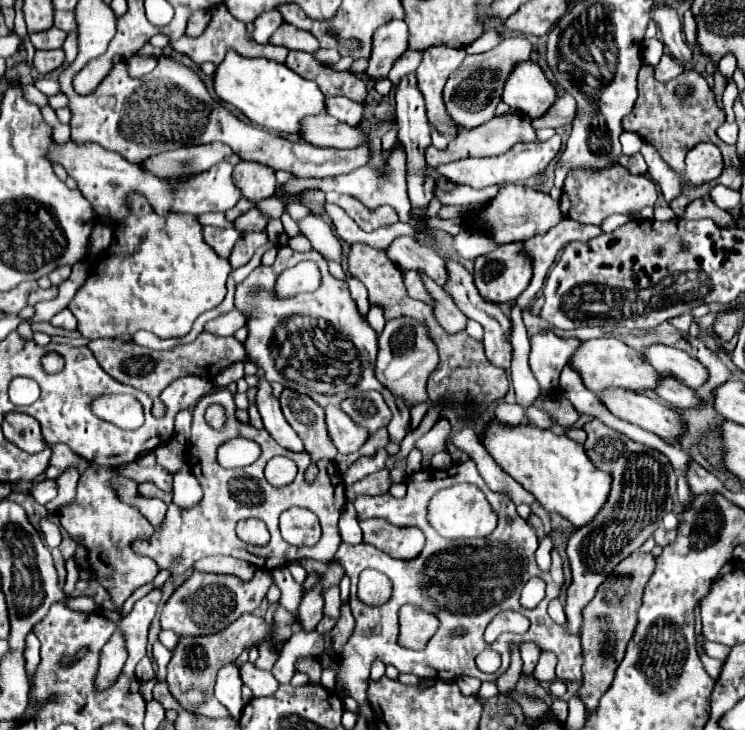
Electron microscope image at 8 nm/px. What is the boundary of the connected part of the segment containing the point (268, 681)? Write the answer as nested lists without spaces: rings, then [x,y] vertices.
[[[246,661],[240,667],[240,677],[244,681],[244,685],[248,685],[254,693],[254,697],[262,697],[262,695],[270,695],[274,693],[274,689],[278,689],[278,681],[274,679],[274,675],[270,671],[262,671],[258,669],[254,663]]]

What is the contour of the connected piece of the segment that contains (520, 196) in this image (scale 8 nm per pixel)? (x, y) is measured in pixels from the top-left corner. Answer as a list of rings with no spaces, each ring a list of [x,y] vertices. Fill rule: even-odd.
[[[504,185],[500,193],[488,203],[488,207],[482,209],[478,215],[482,219],[482,229],[488,231],[488,235],[494,237],[498,245],[526,241],[534,235],[544,235],[548,229],[556,227],[564,219],[558,203],[548,193],[526,185]]]

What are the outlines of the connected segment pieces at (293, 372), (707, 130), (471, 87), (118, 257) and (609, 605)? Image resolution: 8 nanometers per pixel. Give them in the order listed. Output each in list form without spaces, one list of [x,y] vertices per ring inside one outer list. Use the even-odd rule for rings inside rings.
[[[280,247],[272,265],[258,265],[242,283],[236,285],[234,309],[248,313],[248,339],[244,347],[264,371],[266,381],[276,381],[284,387],[300,391],[312,397],[320,407],[338,405],[350,397],[350,391],[378,391],[384,395],[384,401],[392,411],[392,421],[388,425],[390,441],[396,445],[402,443],[410,425],[410,411],[374,377],[378,335],[360,317],[356,303],[350,297],[348,283],[328,273],[328,265],[318,251],[312,249],[308,253],[298,253],[290,247]],[[302,259],[312,259],[318,263],[322,273],[320,289],[288,299],[276,297],[274,285],[278,275]]]
[[[644,65],[638,73],[638,99],[628,117],[622,119],[622,127],[626,131],[634,131],[642,141],[656,147],[660,157],[670,167],[684,167],[684,157],[694,147],[694,141],[712,141],[718,145],[716,129],[724,123],[724,111],[714,101],[714,91],[706,83],[706,79],[696,71],[684,71],[680,77],[670,81],[658,81],[654,77],[654,67]],[[682,77],[692,85],[692,95],[686,101],[678,101],[674,97],[676,85]]]
[[[506,35],[502,43],[496,45],[494,49],[480,55],[466,55],[466,59],[462,61],[462,67],[456,73],[452,73],[444,85],[442,99],[450,119],[462,129],[472,129],[486,123],[490,117],[494,117],[494,109],[500,103],[502,85],[506,81],[506,73],[510,73],[510,69],[514,67],[514,61],[528,59],[532,49],[534,45],[526,37]]]
[[[140,193],[128,195],[130,215],[118,221],[112,245],[106,249],[100,261],[94,261],[86,283],[76,291],[68,309],[78,321],[78,331],[86,339],[100,337],[128,337],[140,329],[150,331],[162,339],[186,335],[192,329],[196,317],[222,303],[226,295],[226,277],[230,275],[228,259],[218,257],[202,239],[202,225],[194,215],[166,213],[158,215],[148,199]]]
[[[634,551],[630,557],[622,559],[612,575],[598,587],[594,599],[582,609],[582,685],[580,685],[580,699],[586,705],[586,711],[594,711],[598,707],[600,697],[606,693],[606,689],[612,685],[616,667],[620,665],[626,645],[632,639],[632,633],[638,625],[638,609],[644,585],[648,583],[652,571],[656,567],[656,559],[652,553],[640,553]]]

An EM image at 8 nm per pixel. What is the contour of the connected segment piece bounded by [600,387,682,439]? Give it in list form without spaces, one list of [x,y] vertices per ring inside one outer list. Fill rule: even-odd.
[[[616,387],[602,391],[600,399],[618,419],[652,431],[662,439],[678,439],[678,435],[682,433],[680,417],[672,409],[668,409],[666,403],[644,393]]]

